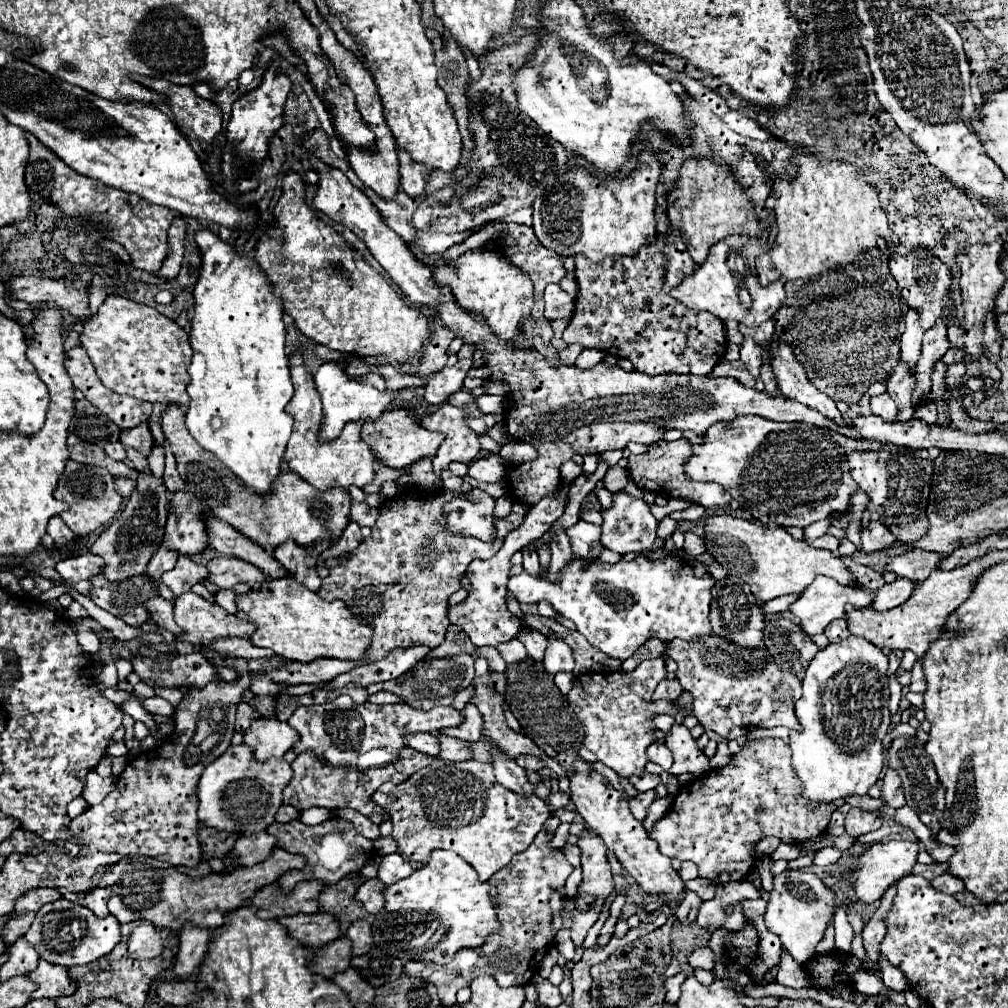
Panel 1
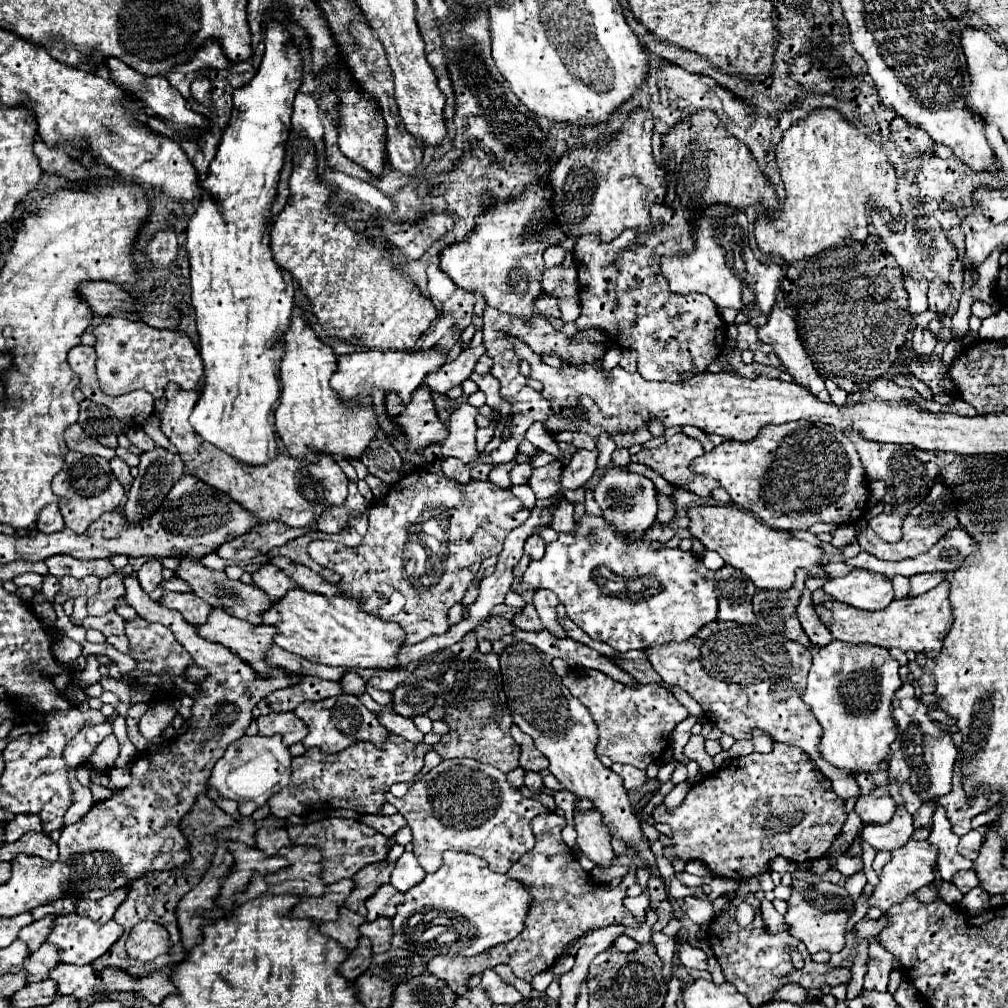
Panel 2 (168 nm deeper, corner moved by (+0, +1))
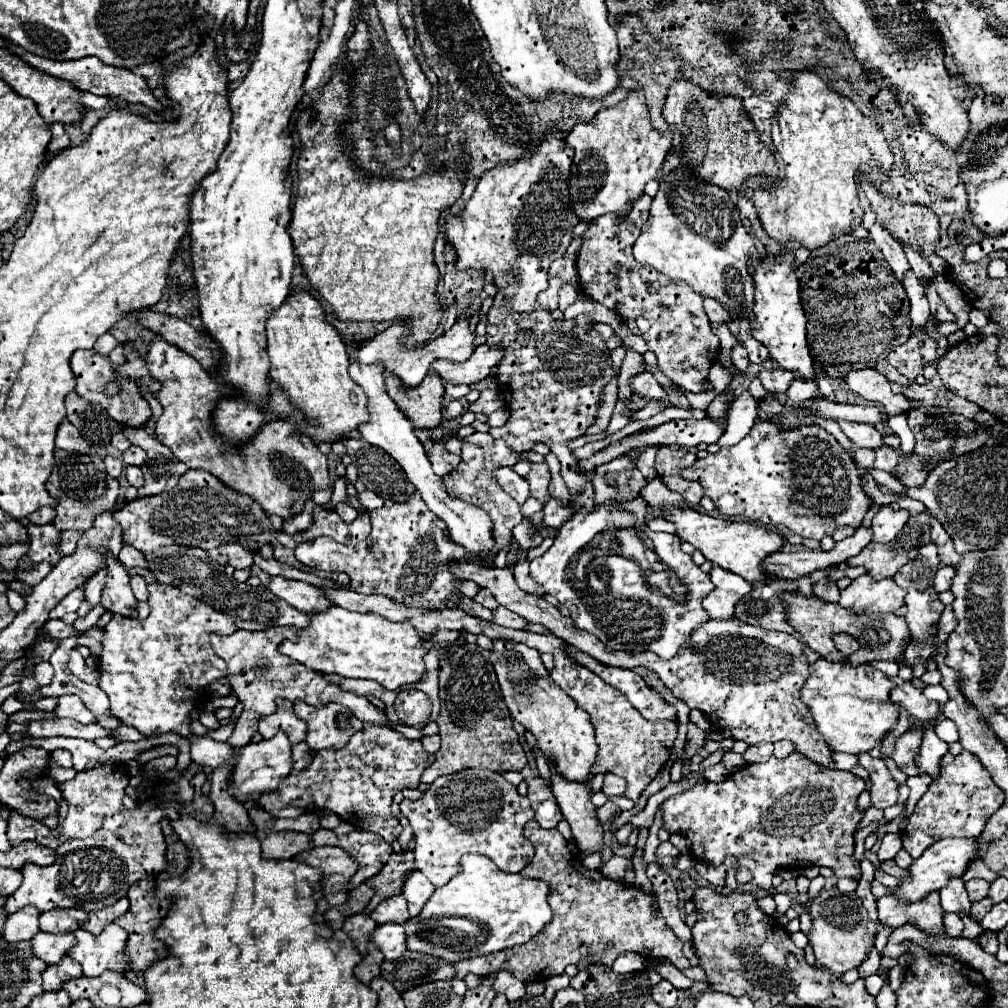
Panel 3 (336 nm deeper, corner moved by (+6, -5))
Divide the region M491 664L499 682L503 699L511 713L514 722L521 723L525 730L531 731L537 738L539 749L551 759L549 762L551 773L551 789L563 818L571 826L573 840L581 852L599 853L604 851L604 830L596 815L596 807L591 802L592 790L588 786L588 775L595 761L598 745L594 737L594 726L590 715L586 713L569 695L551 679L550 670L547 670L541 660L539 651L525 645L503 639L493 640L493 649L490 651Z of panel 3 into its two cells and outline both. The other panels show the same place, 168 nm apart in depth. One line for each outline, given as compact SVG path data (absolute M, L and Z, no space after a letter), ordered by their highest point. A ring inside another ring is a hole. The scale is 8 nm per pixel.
M494 639L490 658L514 722L533 733L539 749L555 763L564 779L589 785L588 775L598 752L590 715L551 679L536 649L525 643Z
M549 762L551 789L563 818L571 826L573 840L581 852L604 851L604 830L591 802L592 790L586 783L564 779L554 762Z

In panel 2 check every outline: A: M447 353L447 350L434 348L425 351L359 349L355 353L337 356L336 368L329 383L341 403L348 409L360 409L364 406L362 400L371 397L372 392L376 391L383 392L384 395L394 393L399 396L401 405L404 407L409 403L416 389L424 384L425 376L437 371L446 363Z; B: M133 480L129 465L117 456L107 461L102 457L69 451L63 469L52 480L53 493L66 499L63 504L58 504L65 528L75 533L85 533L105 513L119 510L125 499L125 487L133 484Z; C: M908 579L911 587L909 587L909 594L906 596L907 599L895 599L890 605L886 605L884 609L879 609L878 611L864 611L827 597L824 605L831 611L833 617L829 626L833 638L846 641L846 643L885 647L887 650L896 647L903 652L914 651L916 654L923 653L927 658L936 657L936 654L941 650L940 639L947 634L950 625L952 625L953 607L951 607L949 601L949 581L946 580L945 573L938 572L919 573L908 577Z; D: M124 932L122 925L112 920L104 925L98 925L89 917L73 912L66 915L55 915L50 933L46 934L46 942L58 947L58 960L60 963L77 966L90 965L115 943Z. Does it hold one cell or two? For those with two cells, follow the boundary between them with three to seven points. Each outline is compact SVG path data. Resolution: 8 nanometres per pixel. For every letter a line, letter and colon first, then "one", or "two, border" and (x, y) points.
A: one
B: two, border (110, 461), (110, 470), (124, 488)
C: two, border (945, 580), (919, 596), (907, 598)
D: one

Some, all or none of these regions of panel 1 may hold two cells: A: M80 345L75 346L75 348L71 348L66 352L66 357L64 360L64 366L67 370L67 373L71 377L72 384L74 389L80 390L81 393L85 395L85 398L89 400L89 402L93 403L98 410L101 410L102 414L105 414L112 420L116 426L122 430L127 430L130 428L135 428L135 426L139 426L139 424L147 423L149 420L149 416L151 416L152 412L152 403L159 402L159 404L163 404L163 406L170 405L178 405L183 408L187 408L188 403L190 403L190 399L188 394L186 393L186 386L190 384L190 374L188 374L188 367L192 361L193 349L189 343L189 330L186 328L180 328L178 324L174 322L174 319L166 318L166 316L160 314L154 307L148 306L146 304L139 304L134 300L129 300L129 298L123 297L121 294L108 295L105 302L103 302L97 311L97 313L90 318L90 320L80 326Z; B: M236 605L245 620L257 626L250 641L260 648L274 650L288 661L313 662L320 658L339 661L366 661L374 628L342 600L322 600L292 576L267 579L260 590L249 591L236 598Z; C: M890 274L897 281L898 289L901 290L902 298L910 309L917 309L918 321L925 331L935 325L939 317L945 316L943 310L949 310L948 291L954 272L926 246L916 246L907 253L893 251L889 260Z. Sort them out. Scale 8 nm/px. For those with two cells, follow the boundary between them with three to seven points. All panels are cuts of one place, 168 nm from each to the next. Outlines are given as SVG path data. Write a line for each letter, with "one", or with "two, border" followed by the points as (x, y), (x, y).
A: two, border (79, 345), (88, 356), (96, 376), (106, 387), (116, 393), (132, 395), (151, 403)
B: one
C: one

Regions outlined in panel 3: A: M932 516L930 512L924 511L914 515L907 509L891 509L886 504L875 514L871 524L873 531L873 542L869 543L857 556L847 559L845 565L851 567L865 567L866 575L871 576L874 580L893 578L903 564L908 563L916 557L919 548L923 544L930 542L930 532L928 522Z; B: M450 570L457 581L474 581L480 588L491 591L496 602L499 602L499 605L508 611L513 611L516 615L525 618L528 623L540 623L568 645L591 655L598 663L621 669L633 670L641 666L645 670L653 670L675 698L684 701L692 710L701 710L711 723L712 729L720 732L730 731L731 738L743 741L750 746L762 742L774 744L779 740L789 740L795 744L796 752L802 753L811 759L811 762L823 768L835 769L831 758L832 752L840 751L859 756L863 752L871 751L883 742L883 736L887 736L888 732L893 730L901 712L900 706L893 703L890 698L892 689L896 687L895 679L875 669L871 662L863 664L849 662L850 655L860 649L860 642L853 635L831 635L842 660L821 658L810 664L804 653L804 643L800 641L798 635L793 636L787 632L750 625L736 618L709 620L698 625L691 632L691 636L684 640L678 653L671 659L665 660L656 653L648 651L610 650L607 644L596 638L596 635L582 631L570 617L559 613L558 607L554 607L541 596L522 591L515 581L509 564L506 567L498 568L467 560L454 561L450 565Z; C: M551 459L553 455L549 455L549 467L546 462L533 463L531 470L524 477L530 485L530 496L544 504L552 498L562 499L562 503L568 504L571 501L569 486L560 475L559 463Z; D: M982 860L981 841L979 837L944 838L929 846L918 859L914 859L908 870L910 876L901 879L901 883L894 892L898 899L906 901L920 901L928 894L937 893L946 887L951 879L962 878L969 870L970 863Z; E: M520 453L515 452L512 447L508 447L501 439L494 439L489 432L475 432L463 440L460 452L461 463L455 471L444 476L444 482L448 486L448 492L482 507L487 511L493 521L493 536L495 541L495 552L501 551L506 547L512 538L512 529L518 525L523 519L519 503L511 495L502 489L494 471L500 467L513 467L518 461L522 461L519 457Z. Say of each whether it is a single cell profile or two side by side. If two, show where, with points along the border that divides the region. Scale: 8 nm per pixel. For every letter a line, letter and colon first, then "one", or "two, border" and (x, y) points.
A: two, border (911, 513), (894, 539), (889, 542), (873, 542)
B: two, border (810, 664), (809, 674), (799, 692), (800, 698), (809, 710), (816, 729), (832, 751)
C: two, border (549, 467), (550, 479), (547, 489), (552, 497)
D: one
E: one

